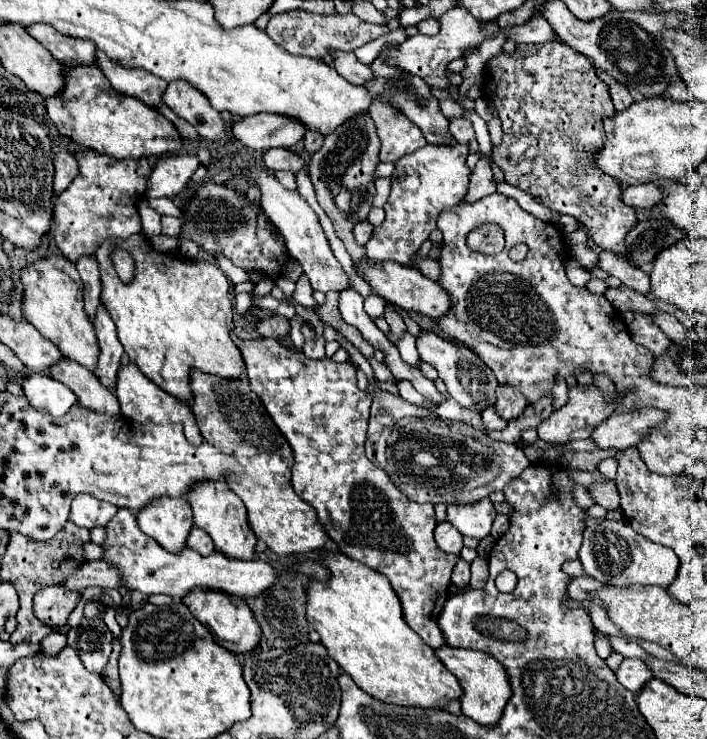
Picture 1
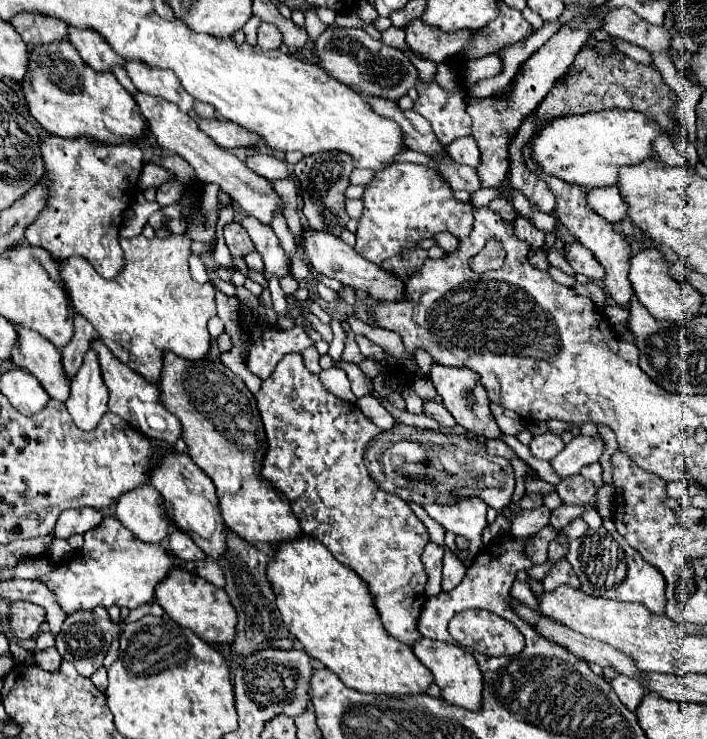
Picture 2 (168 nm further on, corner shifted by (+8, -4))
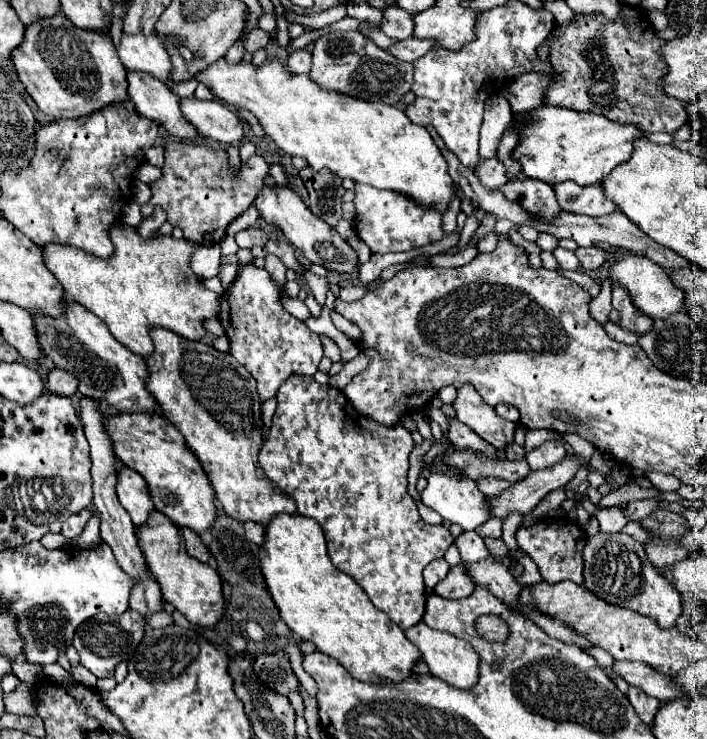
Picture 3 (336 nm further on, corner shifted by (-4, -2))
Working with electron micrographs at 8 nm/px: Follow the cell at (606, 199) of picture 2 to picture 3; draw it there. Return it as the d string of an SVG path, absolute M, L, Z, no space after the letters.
M568 181L568 183L554 185L554 191L556 191L558 203L564 211L584 213L584 215L592 215L592 217L616 213L616 203L608 201L602 185L580 187L580 185Z

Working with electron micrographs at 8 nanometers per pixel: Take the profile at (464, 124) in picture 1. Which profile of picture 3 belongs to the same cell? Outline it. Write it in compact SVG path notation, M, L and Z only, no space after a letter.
M498 157L478 159L478 163L476 163L476 175L490 189L498 189L500 185L504 185L508 181L506 179L506 169L498 161Z

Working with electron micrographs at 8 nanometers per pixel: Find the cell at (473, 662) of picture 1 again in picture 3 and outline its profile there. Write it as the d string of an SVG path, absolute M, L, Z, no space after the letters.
M424 621L410 627L406 631L406 637L420 649L422 659L426 661L432 675L436 675L438 679L446 681L448 685L464 689L464 691L468 691L468 689L472 689L472 685L476 685L476 681L480 677L480 671L478 671L480 669L480 657L476 655L472 645L468 645L468 641L458 639L458 637L454 637L450 633L444 633L444 631L430 629Z

